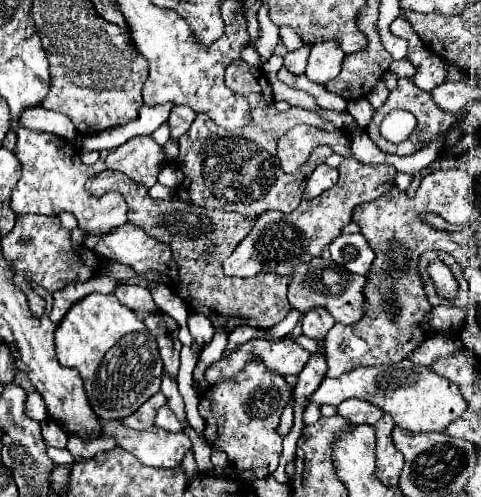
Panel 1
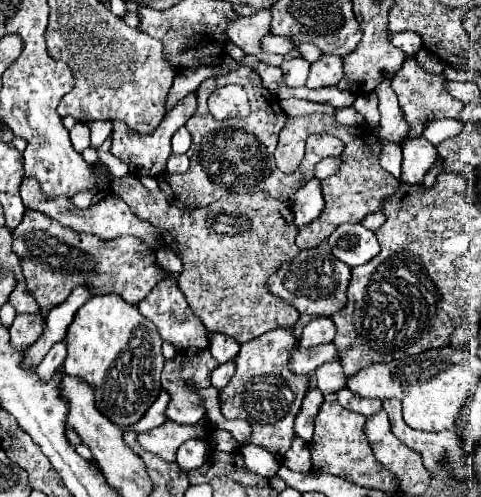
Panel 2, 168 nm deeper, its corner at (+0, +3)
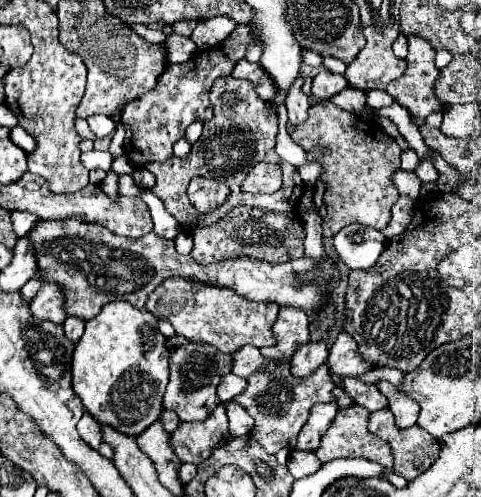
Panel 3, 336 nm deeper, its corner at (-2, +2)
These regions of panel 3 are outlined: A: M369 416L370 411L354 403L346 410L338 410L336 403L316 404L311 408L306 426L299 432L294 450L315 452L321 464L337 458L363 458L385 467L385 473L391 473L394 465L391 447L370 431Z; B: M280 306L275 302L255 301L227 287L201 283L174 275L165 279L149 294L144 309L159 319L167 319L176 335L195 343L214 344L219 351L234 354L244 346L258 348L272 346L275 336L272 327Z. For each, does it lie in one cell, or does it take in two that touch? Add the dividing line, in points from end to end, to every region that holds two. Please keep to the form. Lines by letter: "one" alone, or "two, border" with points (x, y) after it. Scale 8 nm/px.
A: two, border (338, 410), (330, 427), (321, 438), (316, 452)
B: one

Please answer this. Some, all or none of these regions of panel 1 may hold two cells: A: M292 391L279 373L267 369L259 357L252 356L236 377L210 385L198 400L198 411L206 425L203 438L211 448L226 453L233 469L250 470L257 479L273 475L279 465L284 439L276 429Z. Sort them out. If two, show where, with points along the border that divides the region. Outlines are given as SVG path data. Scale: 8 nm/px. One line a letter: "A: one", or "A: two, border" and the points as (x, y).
A: one

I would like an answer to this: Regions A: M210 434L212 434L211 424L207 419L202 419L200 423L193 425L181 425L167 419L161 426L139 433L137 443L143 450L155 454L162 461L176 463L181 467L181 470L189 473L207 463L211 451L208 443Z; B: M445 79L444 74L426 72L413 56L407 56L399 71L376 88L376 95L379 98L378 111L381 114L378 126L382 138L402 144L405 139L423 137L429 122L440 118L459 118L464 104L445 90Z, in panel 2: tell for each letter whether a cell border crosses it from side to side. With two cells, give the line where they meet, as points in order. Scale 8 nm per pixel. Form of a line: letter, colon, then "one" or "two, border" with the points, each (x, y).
A: two, border (207, 441), (203, 438), (189, 438), (177, 450), (175, 455), (176, 462)
B: two, border (389, 80), (392, 92), (396, 96), (401, 116), (408, 126), (406, 138)

